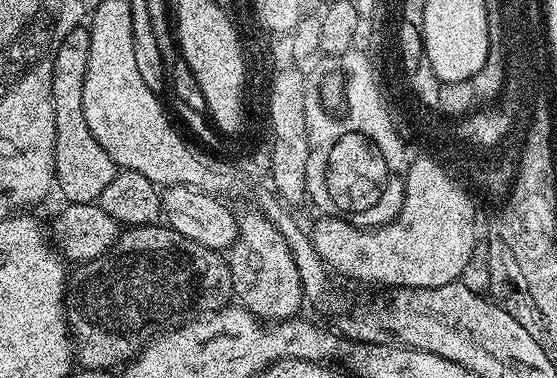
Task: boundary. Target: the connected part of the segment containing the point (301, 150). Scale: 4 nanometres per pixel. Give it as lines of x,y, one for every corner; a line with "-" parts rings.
292,71
287,73
285,78
278,77
271,80
274,89
267,97
266,103
266,110
270,113
270,124
275,132
275,145
272,150
269,174
271,174
272,182
275,183
276,190
274,191
288,205
299,204
307,196
305,162
309,158
307,131
305,130
305,90
303,89
305,76
302,71

